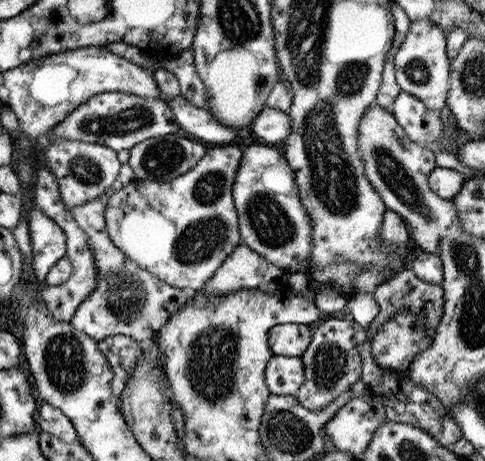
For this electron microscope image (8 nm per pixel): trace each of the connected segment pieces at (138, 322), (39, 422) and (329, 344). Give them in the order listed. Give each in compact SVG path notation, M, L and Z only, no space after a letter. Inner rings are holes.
M120 164L115 180L101 195L83 204L72 208L72 217L77 221L79 228L89 237L95 269L97 269L97 286L93 292L75 308L68 324L73 325L77 332L85 333L96 343L107 336L129 336L140 344L151 344L156 331L168 320L171 313L175 313L181 304L189 298L187 290L175 288L157 280L151 272L137 266L125 254L113 246L105 230L104 210L109 195L134 178L131 167Z
M47 403L40 405L35 420L39 432L47 432L67 443L77 440L72 423L53 405Z
M327 319L312 329L311 340L302 355L305 381L294 398L309 412L323 410L345 392L348 385L361 379L362 363L356 352L367 337L365 329L357 322L346 319Z

